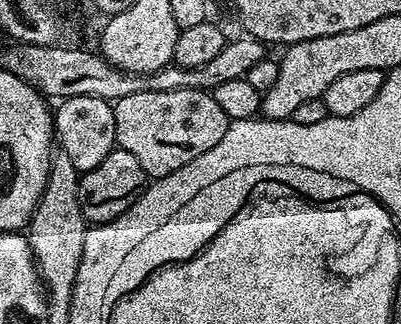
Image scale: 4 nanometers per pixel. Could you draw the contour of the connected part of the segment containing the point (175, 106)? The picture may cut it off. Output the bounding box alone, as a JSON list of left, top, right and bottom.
[114,88,229,178]

